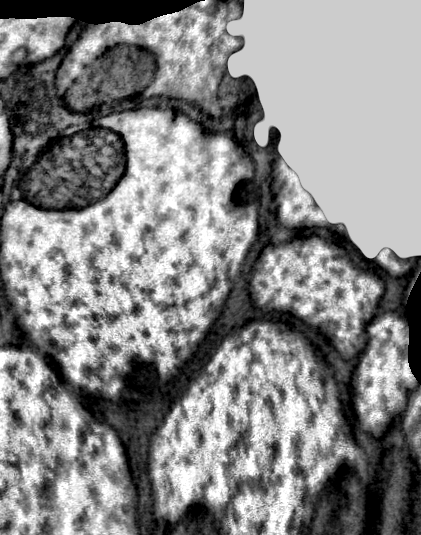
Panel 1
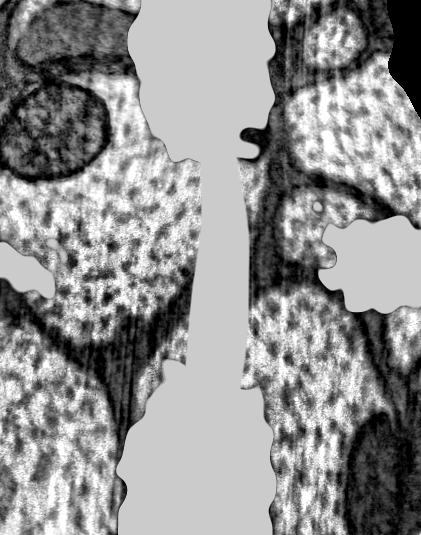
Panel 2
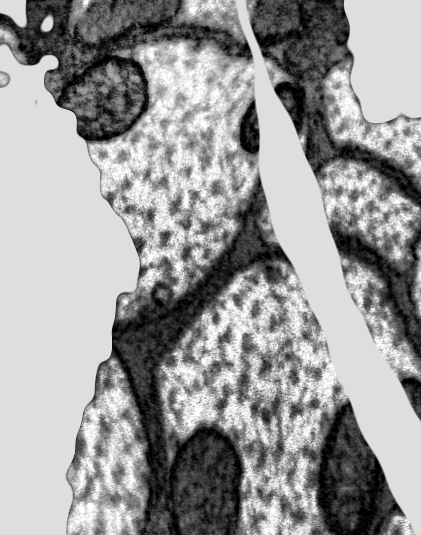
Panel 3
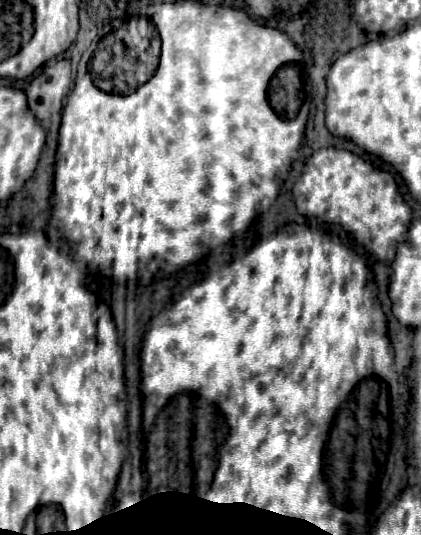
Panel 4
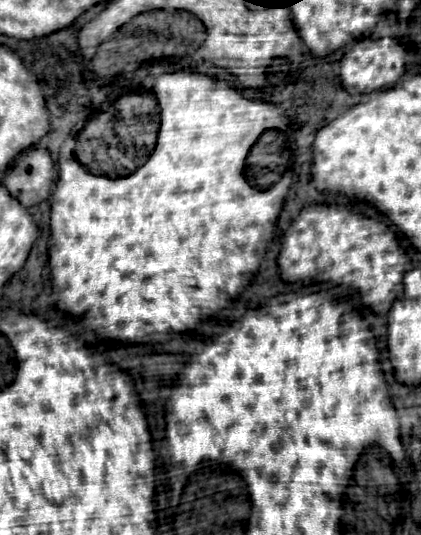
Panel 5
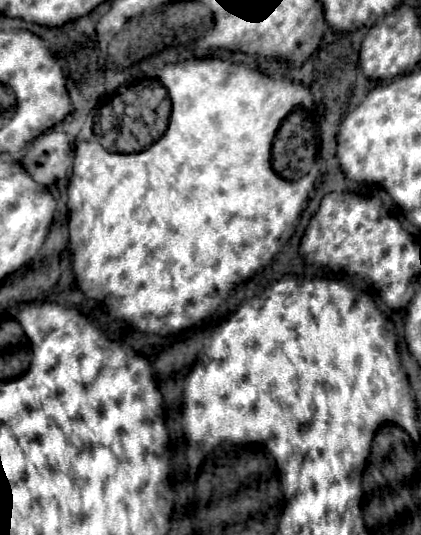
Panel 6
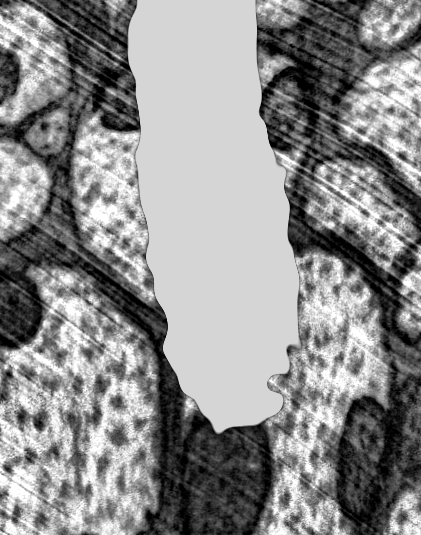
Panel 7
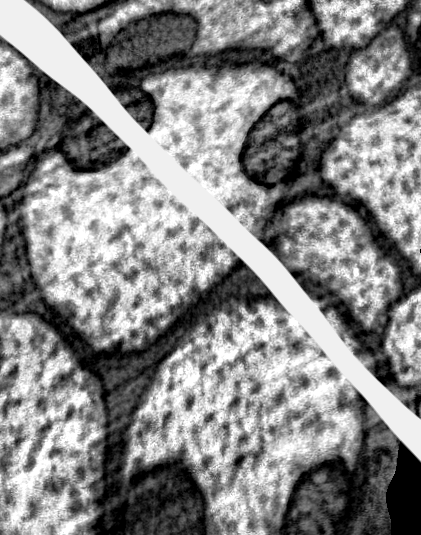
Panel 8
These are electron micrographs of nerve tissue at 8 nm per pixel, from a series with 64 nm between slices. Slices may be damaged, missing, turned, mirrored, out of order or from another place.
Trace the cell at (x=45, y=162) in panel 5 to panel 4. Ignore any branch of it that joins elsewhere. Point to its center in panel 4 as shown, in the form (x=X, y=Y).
(x=49, y=92)

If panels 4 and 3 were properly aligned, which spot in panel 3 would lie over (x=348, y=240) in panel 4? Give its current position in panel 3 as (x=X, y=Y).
(x=367, y=244)

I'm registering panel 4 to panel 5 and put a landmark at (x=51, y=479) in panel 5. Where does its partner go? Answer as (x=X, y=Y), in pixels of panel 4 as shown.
(x=30, y=396)

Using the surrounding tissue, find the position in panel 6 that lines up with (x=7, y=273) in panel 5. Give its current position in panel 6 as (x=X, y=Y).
(x=20, y=262)

